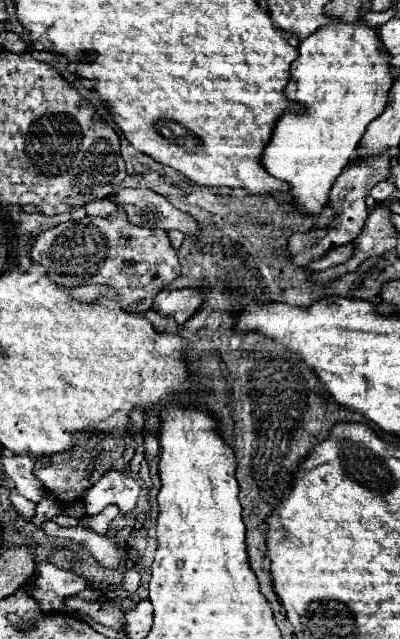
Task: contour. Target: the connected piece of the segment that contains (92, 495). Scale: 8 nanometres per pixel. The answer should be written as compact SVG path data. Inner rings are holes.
M109 469L97 483L91 485L91 489L85 491L83 503L87 507L87 515L101 513L109 503L115 503L121 513L129 513L137 503L139 491L141 487L135 479L121 471Z

